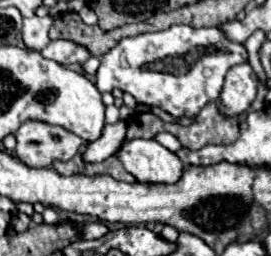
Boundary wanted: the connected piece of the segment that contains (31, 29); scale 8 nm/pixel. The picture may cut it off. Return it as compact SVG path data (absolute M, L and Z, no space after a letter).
M31 17L23 19L23 43L31 51L43 51L45 45L49 45L49 27L53 25L53 17Z

